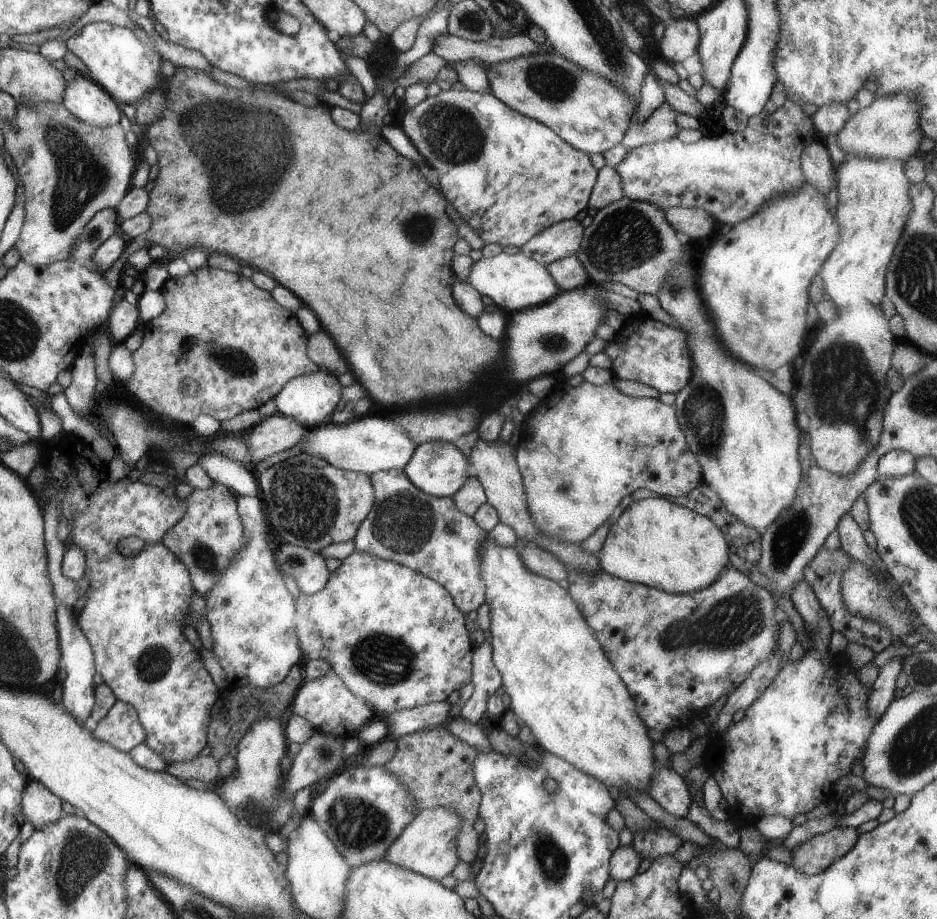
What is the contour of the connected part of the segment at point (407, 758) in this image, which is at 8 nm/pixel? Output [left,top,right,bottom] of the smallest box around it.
[386,725,480,864]

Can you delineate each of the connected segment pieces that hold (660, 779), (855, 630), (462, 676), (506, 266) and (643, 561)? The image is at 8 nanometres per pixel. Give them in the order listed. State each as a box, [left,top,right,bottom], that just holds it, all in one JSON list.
[[647,766,691,818],[803,546,893,654],[296,549,474,717],[467,251,562,315],[598,498,729,592]]

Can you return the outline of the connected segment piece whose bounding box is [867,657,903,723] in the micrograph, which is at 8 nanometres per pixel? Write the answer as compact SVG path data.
M895 657L882 667L872 683L867 700L867 711L874 723L880 720L888 705L894 700L896 679L903 667L901 659L902 657Z

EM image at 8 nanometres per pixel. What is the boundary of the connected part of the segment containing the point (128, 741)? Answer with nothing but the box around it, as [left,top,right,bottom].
[92,700,147,752]

